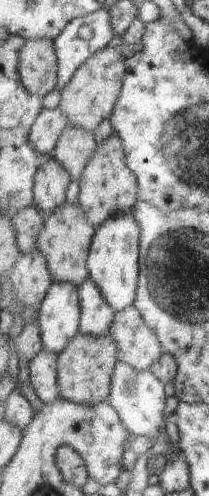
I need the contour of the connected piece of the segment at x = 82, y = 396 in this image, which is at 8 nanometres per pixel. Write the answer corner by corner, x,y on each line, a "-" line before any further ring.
85,334
71,344
60,358
61,397
83,407
97,407
112,394
112,379
120,361
120,349
111,335
95,337

